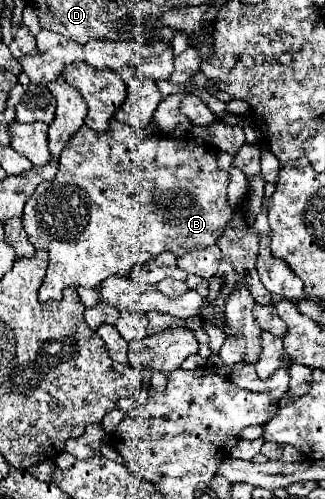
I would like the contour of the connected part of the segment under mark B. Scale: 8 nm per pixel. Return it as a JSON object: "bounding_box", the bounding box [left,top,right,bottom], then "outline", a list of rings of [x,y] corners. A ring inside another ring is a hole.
{"bounding_box":[22,119,232,302],"outline":[[[115,119],[102,134],[82,126],[62,150],[56,178],[42,182],[24,206],[22,226],[30,244],[48,254],[48,270],[38,300],[48,302],[60,298],[66,286],[96,288],[108,276],[130,276],[136,266],[146,264],[162,252],[182,256],[190,250],[214,246],[226,220],[232,216],[228,180],[230,174],[218,168],[218,152],[214,148],[198,146],[188,150],[174,138],[154,136],[148,130],[138,130]]]}

